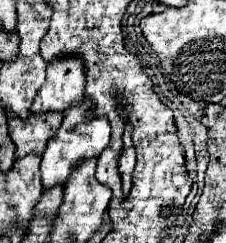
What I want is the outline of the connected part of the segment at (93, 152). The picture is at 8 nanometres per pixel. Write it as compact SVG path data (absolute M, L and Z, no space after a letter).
M85 98L79 106L69 108L63 118L63 124L59 128L59 132L51 138L51 142L47 142L47 148L43 152L43 160L41 160L41 184L45 190L51 190L55 186L63 186L71 174L71 170L75 170L75 166L97 158L107 146L109 146L109 136L111 136L111 126L107 122L107 118L85 118L85 110L91 106L91 102Z

